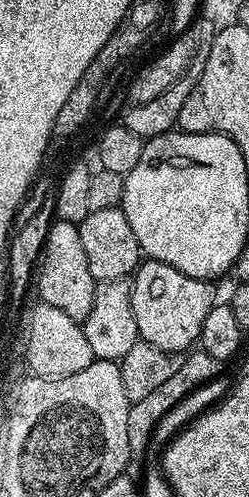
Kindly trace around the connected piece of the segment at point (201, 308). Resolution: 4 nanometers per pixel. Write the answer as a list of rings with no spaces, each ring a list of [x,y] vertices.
[[[152,260],[142,261],[131,281],[131,312],[135,312],[140,341],[160,350],[188,351],[200,339],[203,320],[207,320],[207,312],[215,305],[214,283],[192,278],[179,272],[179,268],[171,268],[171,264]]]

